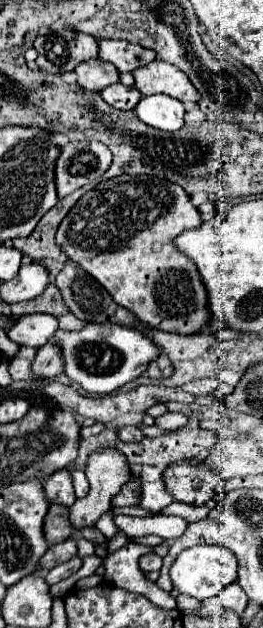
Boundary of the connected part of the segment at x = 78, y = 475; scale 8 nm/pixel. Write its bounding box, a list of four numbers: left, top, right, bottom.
[71,469,89,499]

